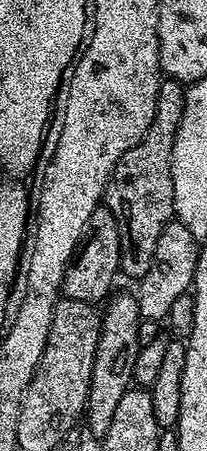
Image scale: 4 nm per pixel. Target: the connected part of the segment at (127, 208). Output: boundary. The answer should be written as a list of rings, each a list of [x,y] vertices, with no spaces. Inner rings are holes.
[[[162,78],[159,85],[159,97],[155,117],[143,133],[143,137],[119,157],[115,169],[105,187],[104,206],[111,209],[115,221],[119,225],[119,261],[121,262],[120,274],[132,281],[139,281],[151,269],[151,260],[155,258],[155,244],[159,242],[159,233],[174,218],[173,214],[173,186],[171,185],[171,149],[175,145],[175,133],[179,129],[179,121],[185,104],[186,88],[178,79]]]

